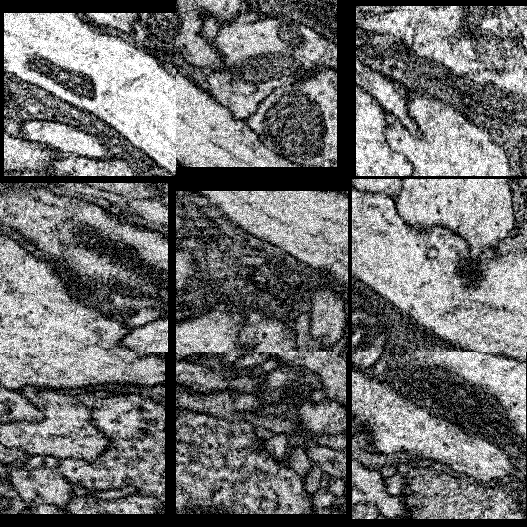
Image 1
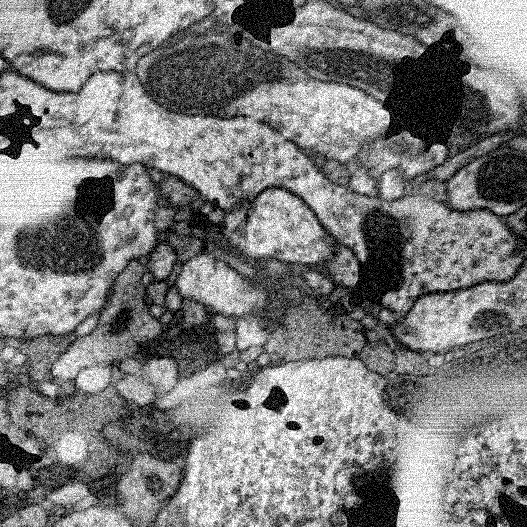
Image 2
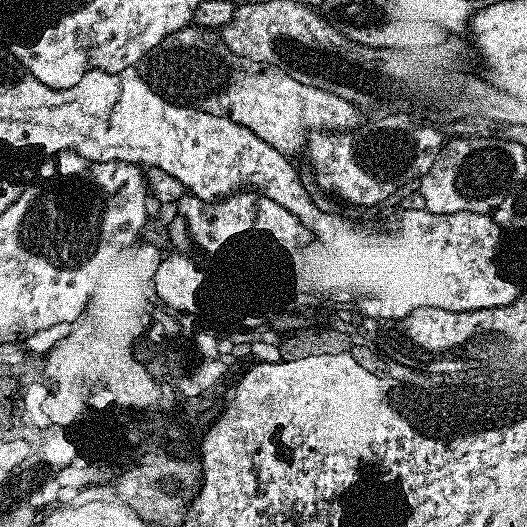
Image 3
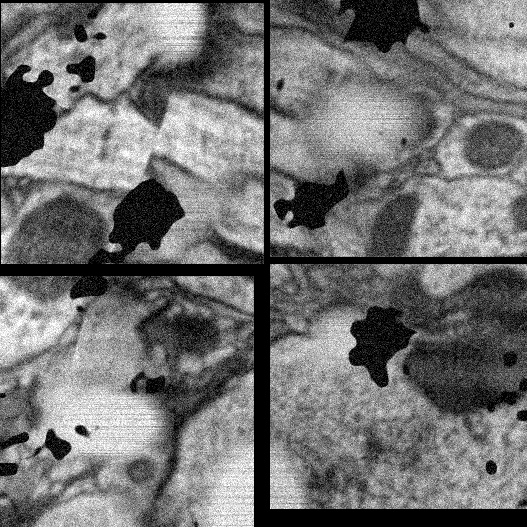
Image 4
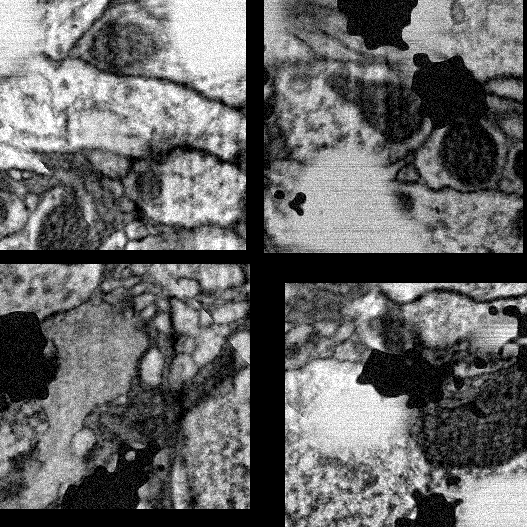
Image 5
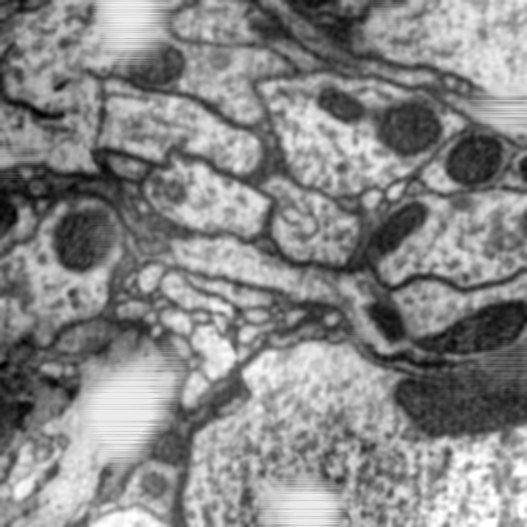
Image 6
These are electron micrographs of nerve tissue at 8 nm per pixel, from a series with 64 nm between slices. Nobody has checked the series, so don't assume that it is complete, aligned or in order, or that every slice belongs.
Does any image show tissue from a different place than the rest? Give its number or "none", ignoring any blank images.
1

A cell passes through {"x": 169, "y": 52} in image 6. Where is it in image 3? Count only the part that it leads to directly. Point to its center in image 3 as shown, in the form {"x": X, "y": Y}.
{"x": 197, "y": 70}

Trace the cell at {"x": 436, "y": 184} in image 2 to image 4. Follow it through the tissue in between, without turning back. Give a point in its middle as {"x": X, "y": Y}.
{"x": 426, "y": 168}

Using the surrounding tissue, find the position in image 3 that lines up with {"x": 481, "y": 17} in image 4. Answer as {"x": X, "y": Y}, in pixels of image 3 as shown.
{"x": 492, "y": 28}

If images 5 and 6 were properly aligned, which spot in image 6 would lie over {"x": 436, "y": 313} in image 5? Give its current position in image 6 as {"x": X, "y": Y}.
{"x": 423, "y": 302}

